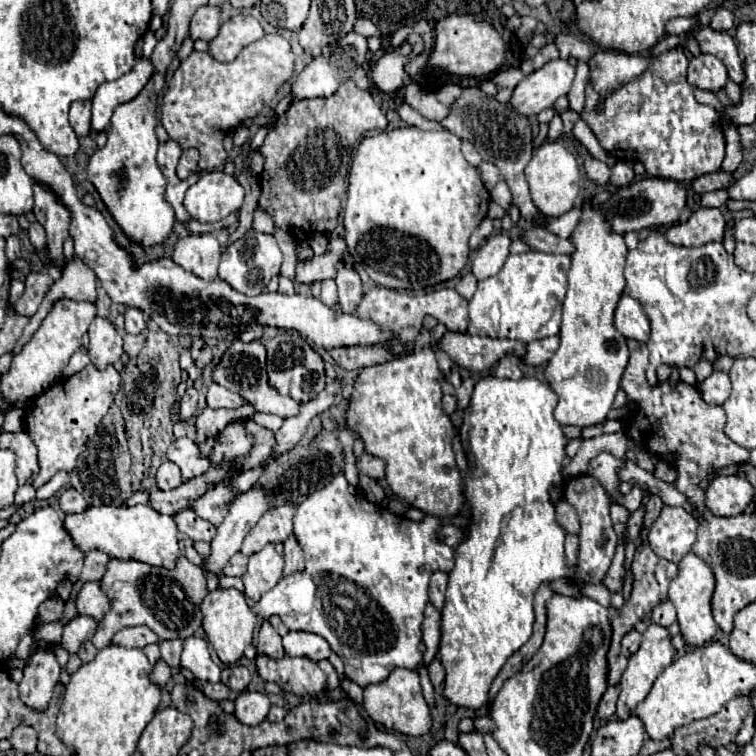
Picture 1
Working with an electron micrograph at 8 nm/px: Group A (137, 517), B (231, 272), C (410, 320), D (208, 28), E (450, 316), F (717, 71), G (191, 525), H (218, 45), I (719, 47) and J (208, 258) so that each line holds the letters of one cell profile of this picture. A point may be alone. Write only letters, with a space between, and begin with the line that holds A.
A
B
C E
D
F
G
H
I
J

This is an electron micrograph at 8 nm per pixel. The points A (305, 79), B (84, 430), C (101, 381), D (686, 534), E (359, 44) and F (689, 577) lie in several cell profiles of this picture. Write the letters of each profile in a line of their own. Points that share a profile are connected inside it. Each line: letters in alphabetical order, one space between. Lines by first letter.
A E
B C
D
F

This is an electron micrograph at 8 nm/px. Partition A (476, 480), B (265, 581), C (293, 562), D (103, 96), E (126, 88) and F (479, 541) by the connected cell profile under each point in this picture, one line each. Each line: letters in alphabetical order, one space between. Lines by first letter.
A F
B
C
D E

